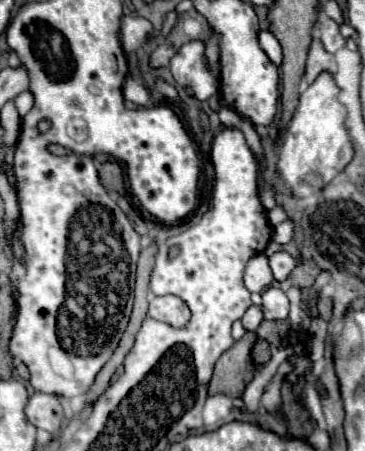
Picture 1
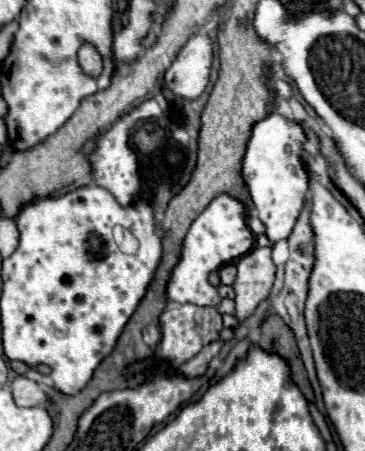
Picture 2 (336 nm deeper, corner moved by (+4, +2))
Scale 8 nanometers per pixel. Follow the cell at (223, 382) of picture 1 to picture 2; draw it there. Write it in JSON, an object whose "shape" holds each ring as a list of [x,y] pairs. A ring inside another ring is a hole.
{"shape":[[[272,314],[264,322],[264,328],[262,330],[264,330],[262,348],[268,350],[268,352],[272,352],[272,350],[278,352],[290,364],[292,380],[298,384],[298,388],[308,398],[308,402],[314,404],[316,402],[314,400],[314,392],[312,392],[312,386],[310,386],[310,380],[308,380],[308,374],[306,374],[306,368],[302,364],[302,358],[300,358],[296,340],[294,340],[294,332],[290,330],[290,326],[278,314]]]}

